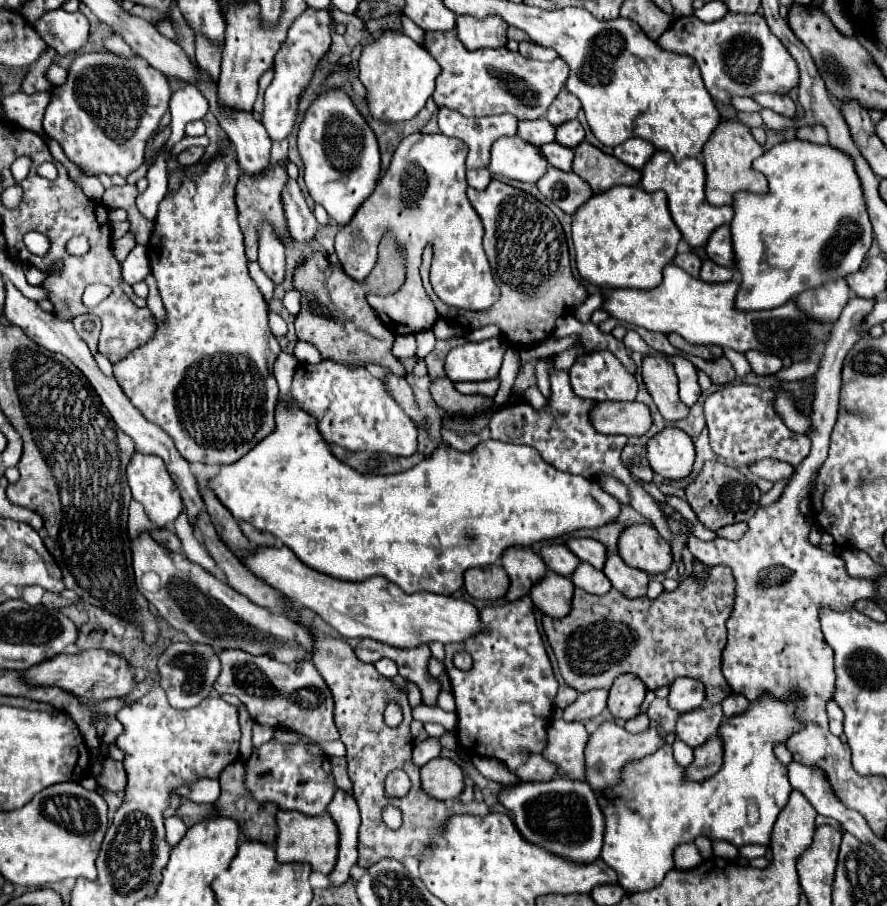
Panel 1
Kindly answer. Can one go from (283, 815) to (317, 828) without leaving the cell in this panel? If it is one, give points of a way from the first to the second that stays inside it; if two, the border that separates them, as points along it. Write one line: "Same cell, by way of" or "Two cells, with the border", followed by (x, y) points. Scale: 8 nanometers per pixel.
Same cell, by way of (300, 819)

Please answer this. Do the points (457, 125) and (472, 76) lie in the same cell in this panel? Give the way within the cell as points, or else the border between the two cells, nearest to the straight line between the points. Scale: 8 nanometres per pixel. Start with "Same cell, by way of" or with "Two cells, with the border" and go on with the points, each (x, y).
Two cells, with the border (439, 107), (451, 108), (465, 117), (486, 117), (510, 113), (516, 116), (519, 121)

